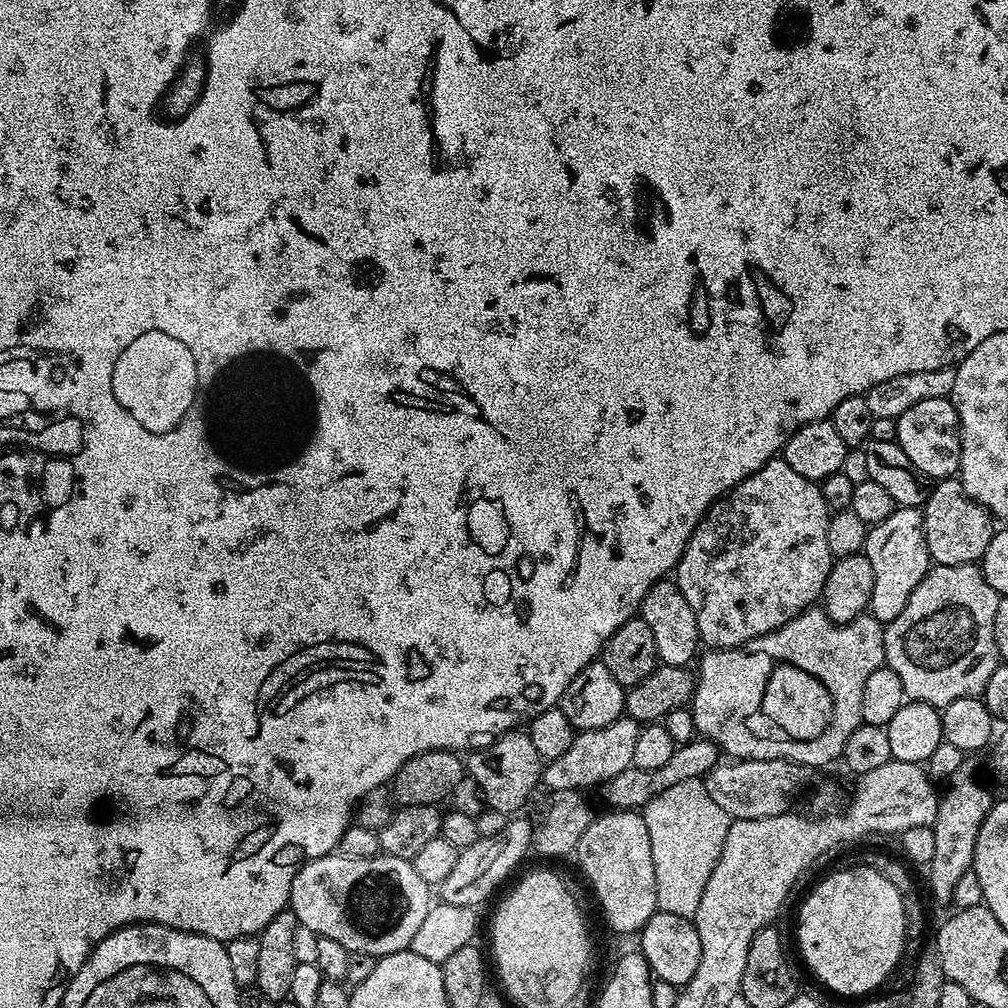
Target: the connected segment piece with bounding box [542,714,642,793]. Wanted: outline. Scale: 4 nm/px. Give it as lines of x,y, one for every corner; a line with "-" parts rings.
625,714
620,719
610,722
610,726
602,726
598,730
576,732
572,737
570,750
562,754
562,758
547,761
542,777
543,787
549,793
570,792
573,790
599,789
610,778
622,774
622,770
632,767
634,749
638,743
642,724

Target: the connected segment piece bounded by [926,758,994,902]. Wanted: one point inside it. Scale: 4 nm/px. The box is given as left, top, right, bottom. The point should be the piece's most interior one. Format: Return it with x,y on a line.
963,806

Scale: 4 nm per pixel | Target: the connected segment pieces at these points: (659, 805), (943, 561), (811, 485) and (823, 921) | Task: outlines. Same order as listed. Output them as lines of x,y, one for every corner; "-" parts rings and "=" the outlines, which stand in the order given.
700,780
678,782
678,786
662,790
662,794
658,794
650,803
644,805
642,815
646,830
650,834
650,850
654,858
657,909
690,918
698,910
702,890
706,890
706,882
722,854
722,842
728,833
729,817
721,813
718,802
710,798
=
959,479
939,481
929,491
922,511
928,558
933,565
958,566
983,561
994,531
994,517
987,508
970,499
=
783,458
767,460
762,466
762,470
758,470
754,474
750,474
750,478
738,482
738,486
731,488
729,492
724,493
720,499
708,507
708,513
701,518
698,526
690,534
690,538
686,542
686,550
680,561
676,563
674,579
676,585
682,590
686,602
690,602
690,610
694,610
694,614
698,618
700,639
709,649
741,648
746,642
778,630
786,622
790,622
798,614
802,614
808,608
813,607
821,599
823,587
826,586
827,575
830,574
834,561
830,554
830,542
826,539
829,515
830,509
826,498
822,498
819,483
815,480
802,478
802,474
797,474
=
855,867
830,873
805,898
796,924
796,940
809,970
830,991
860,998
875,993
875,988
896,971
904,954
906,925
900,892
873,868

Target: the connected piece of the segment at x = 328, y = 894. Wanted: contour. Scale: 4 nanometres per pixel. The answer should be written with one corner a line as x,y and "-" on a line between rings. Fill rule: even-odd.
329,854
320,856
317,860
307,860
296,871
288,903
299,927
314,930
316,936
334,938
334,942
346,946
348,952
370,954
379,958
411,949
418,925
422,923
422,918
426,918
430,907
428,892
429,884
418,878
411,860
383,854
370,858

